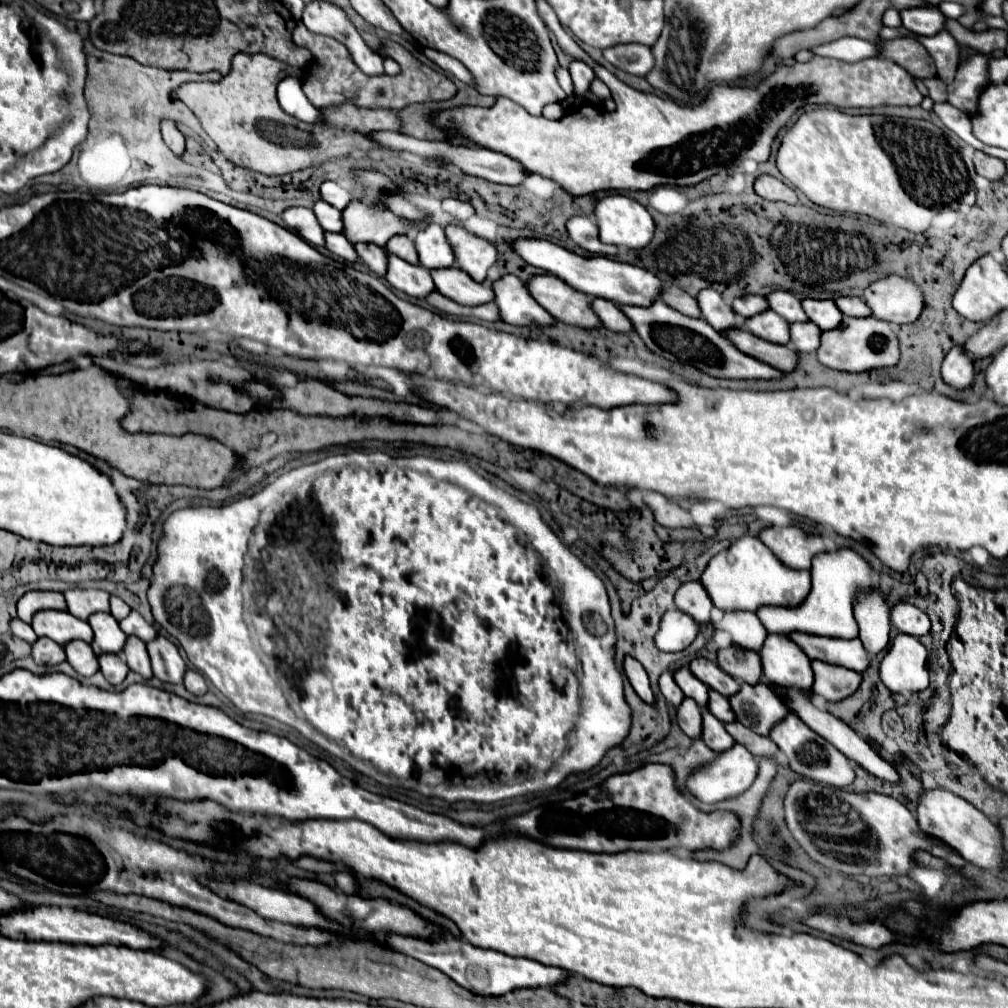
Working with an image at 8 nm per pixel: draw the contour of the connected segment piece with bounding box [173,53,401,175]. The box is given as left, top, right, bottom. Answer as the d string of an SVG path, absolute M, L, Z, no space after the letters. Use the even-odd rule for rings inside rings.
M235 55L233 59L233 69L229 75L225 75L219 83L183 83L173 91L175 99L181 99L201 121L203 129L207 135L217 143L219 151L227 155L235 165L253 169L263 175L285 175L285 173L295 173L307 167L321 165L325 161L337 159L337 157L349 157L355 149L359 151L371 151L379 147L373 143L369 137L371 131L401 131L401 119L389 111L389 109L365 109L357 107L353 103L343 103L343 105L333 105L333 107L323 107L321 109L321 121L315 125L303 123L287 115L277 101L277 85L285 77L295 77L299 83L305 81L307 73L305 67L291 67L283 61L271 59L267 55Z

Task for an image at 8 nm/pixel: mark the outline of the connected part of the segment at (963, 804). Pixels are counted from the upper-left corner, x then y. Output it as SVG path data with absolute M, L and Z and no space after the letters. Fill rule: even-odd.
M927 789L917 801L917 821L927 835L937 837L943 843L951 845L959 855L963 855L965 861L981 869L987 869L995 875L1001 871L1003 845L999 827L959 795L953 795L951 791L945 789Z

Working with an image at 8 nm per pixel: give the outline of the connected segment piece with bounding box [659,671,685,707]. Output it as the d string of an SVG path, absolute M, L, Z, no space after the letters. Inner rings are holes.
M665 671L665 673L659 677L659 689L661 689L661 693L665 695L665 699L667 699L669 703L673 703L675 707L679 707L681 701L685 699L683 691L679 689L679 685L677 685L675 679L673 679L673 673L669 673L669 671Z

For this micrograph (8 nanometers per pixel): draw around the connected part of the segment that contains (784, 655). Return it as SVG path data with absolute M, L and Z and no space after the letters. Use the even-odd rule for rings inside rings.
M767 635L761 649L763 677L781 687L811 689L813 671L811 659L787 635Z

